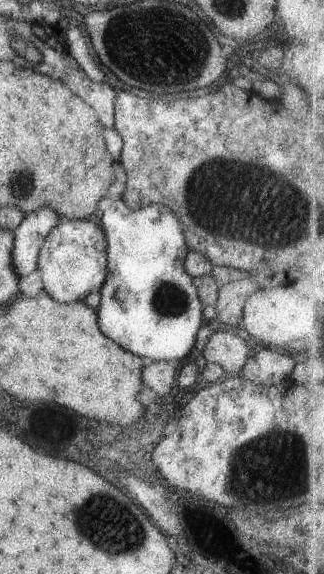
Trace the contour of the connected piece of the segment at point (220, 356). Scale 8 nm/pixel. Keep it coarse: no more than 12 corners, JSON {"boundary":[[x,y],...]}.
{"boundary":[[215,331],[202,350],[224,375],[237,374],[249,347],[231,331]]}

